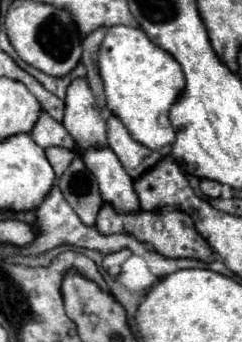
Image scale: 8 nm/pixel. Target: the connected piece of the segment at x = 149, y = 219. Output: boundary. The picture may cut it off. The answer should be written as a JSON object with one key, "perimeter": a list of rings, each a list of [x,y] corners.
{"perimeter":[[[105,203],[101,205],[101,211],[99,211],[99,217],[97,217],[97,223],[95,227],[99,229],[99,233],[129,233],[129,235],[135,235],[139,241],[145,241],[145,243],[151,243],[155,247],[155,251],[159,251],[161,255],[165,257],[189,257],[189,259],[199,259],[199,261],[213,261],[211,257],[211,247],[209,243],[195,231],[195,225],[193,225],[193,219],[179,211],[179,209],[157,209],[157,211],[131,211],[131,213],[117,213],[113,209],[113,205]]]}

